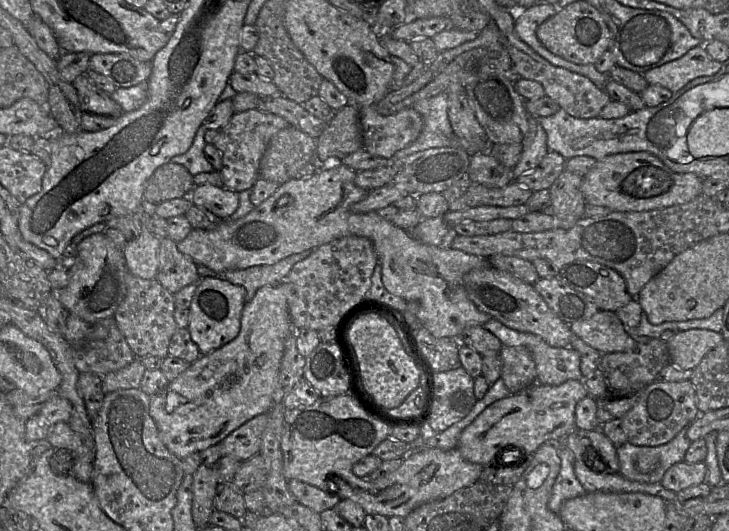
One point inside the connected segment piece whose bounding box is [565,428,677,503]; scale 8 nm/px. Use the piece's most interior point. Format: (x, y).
(583, 444)

